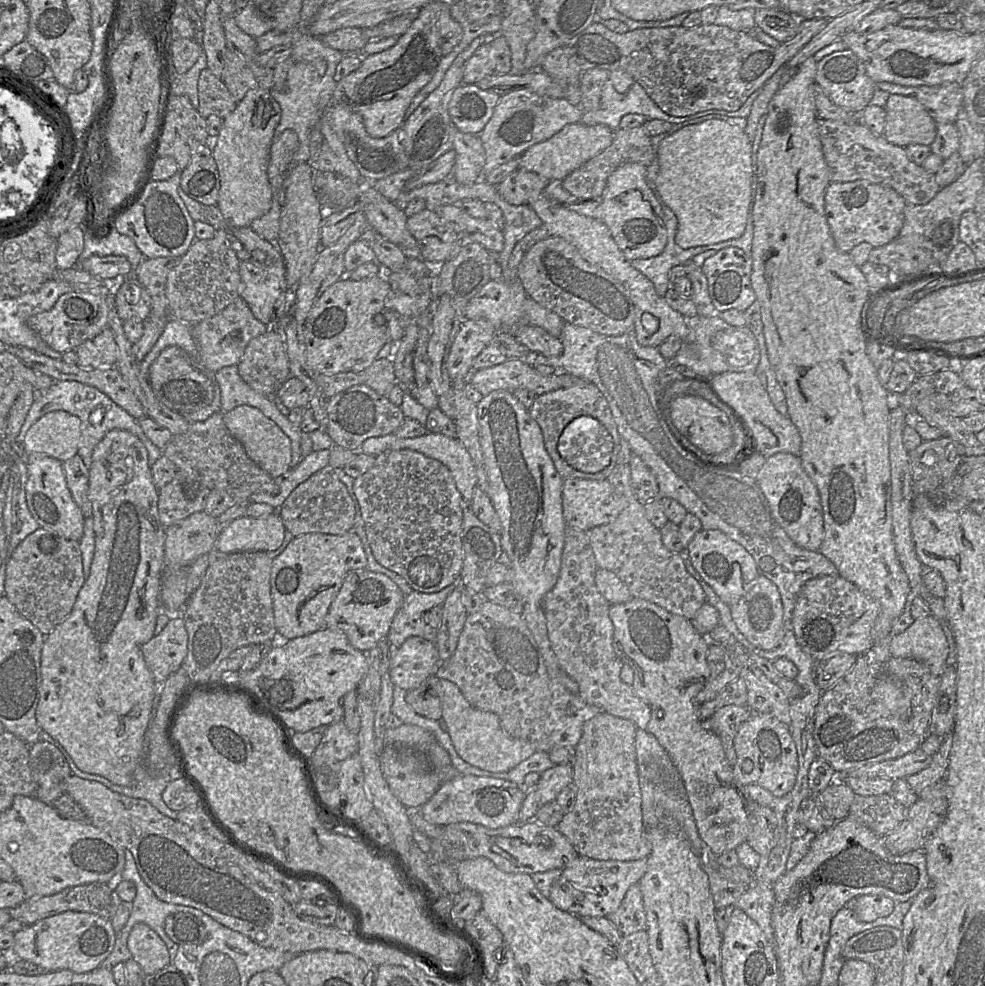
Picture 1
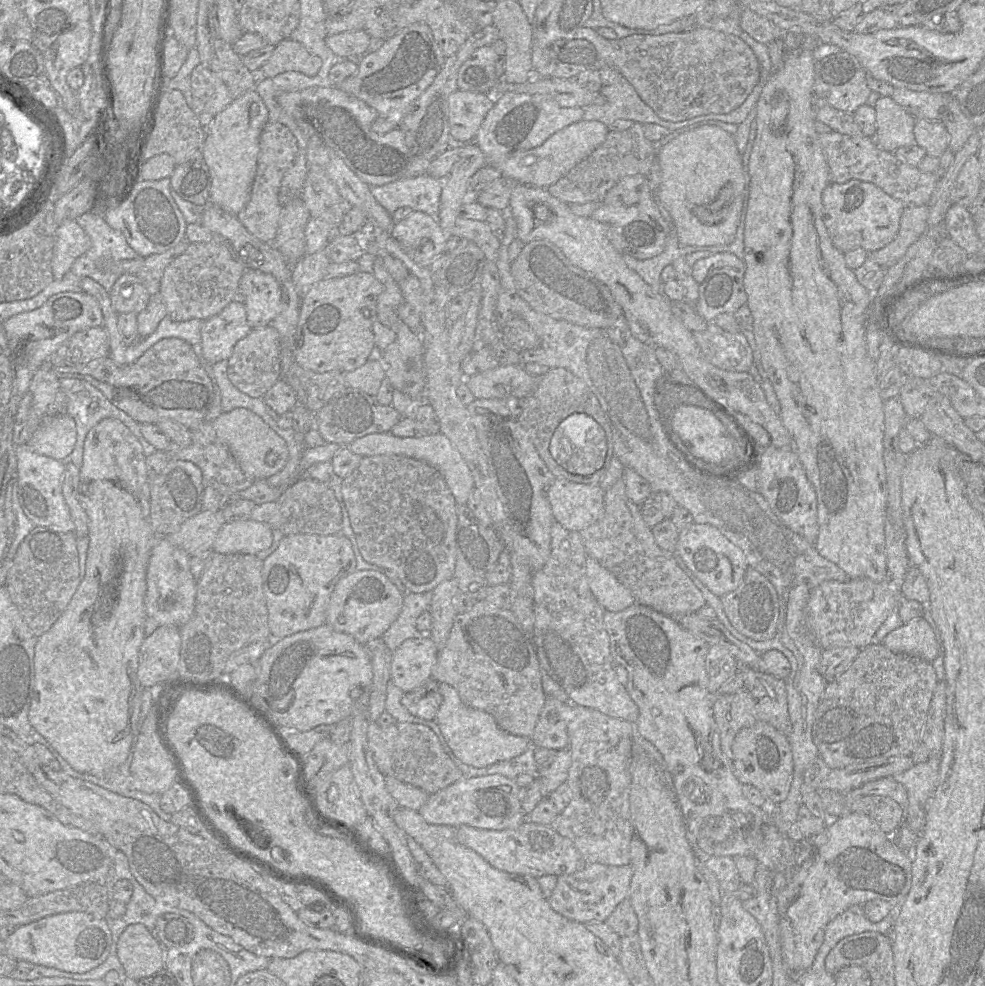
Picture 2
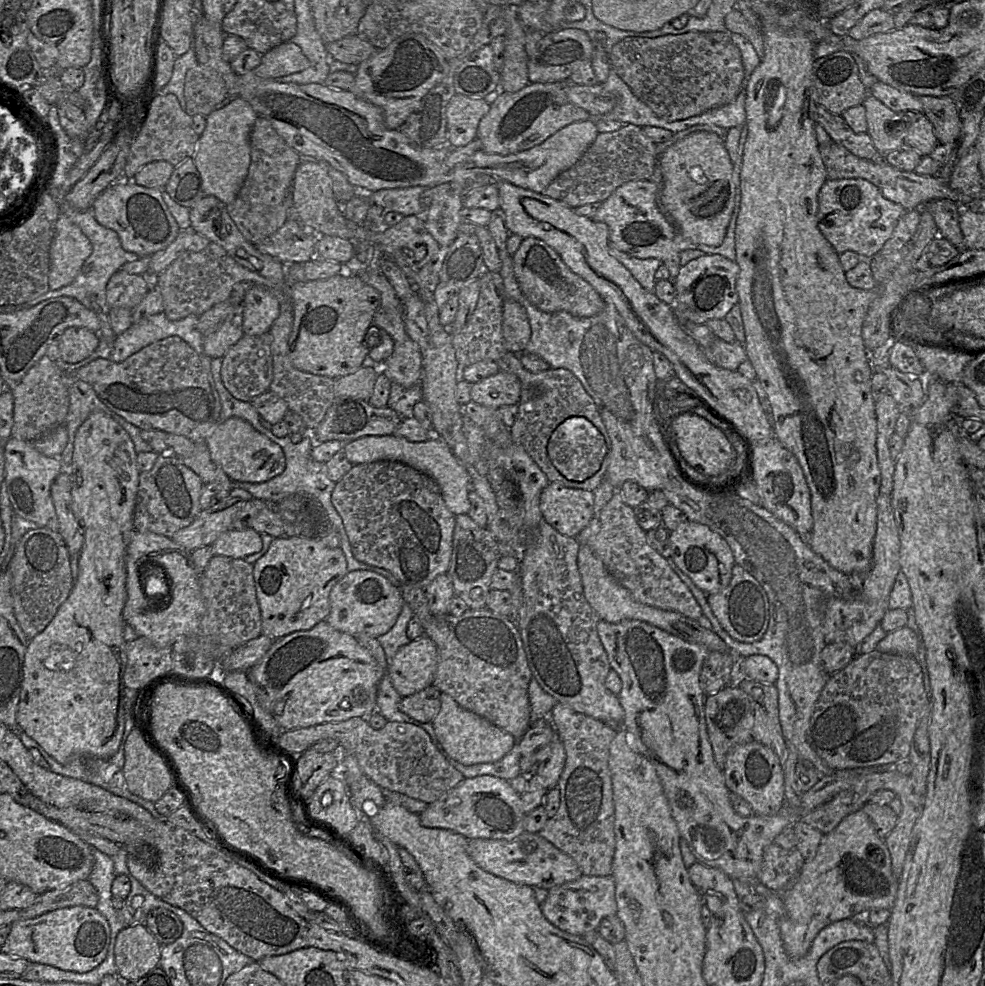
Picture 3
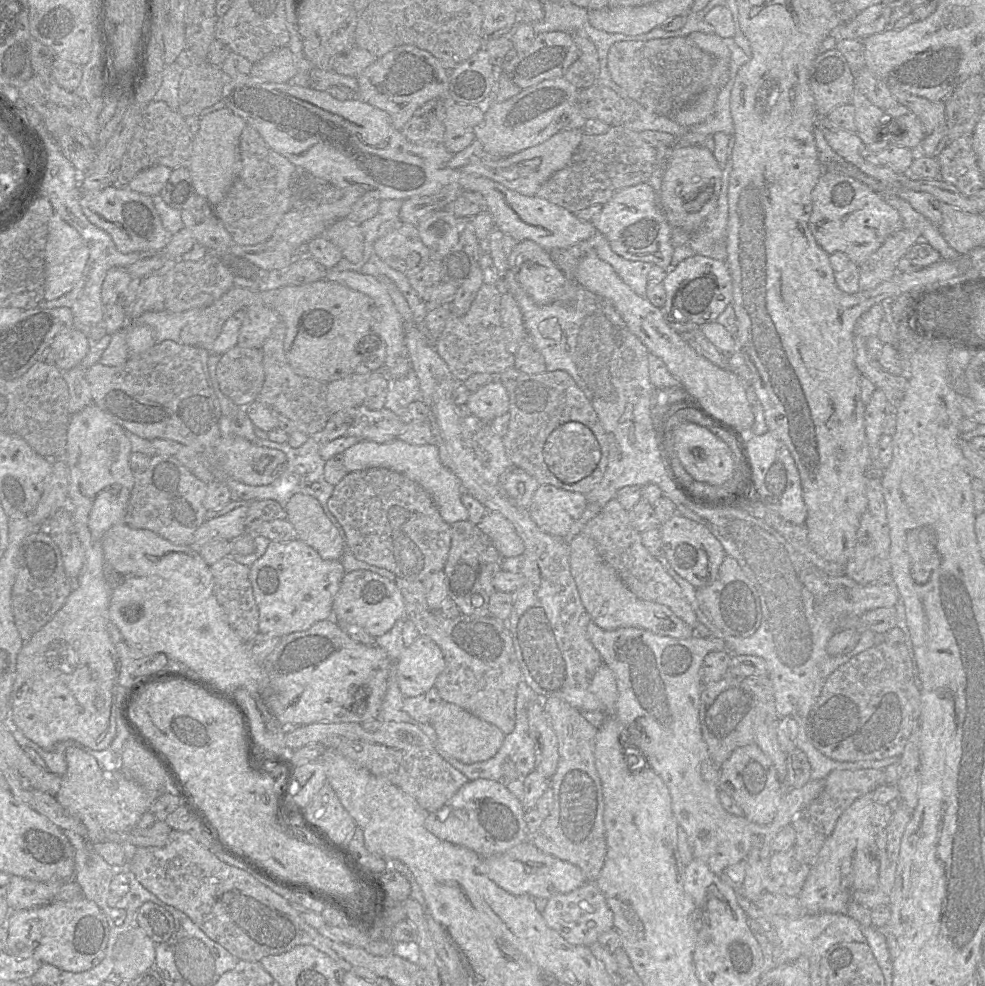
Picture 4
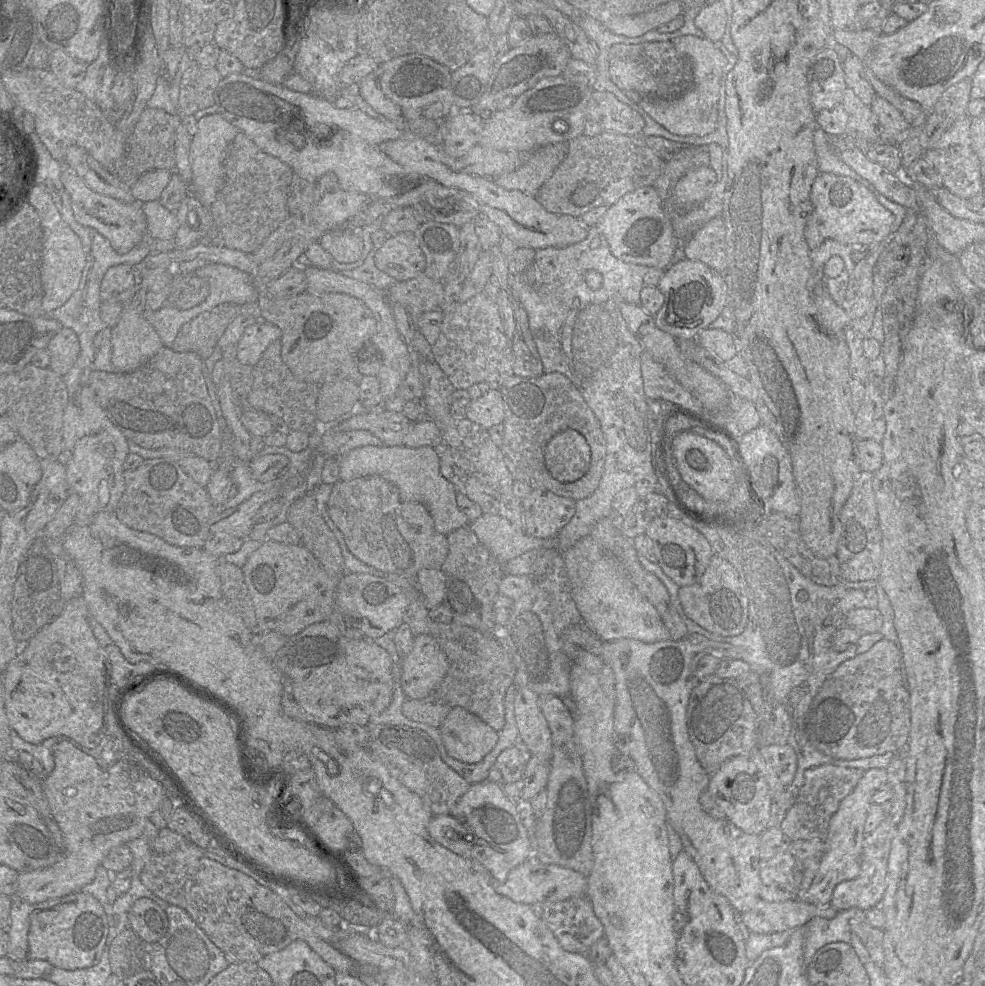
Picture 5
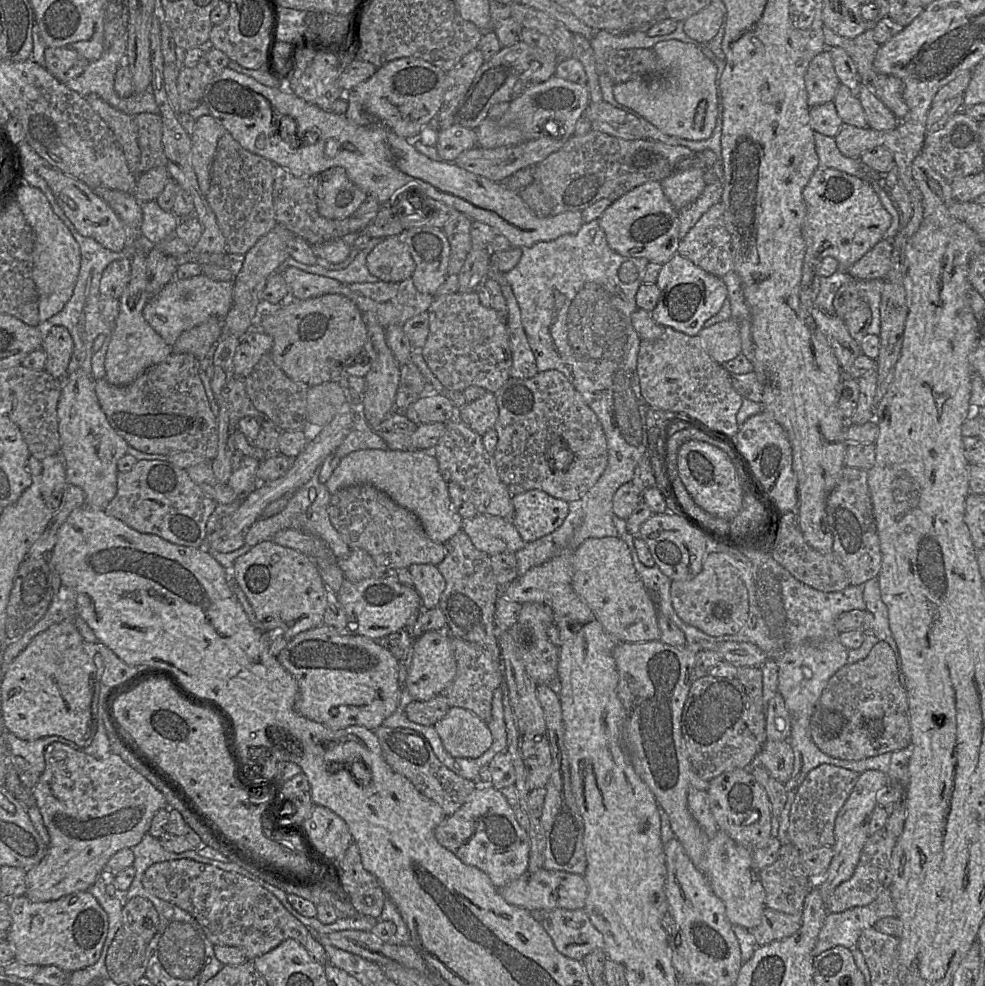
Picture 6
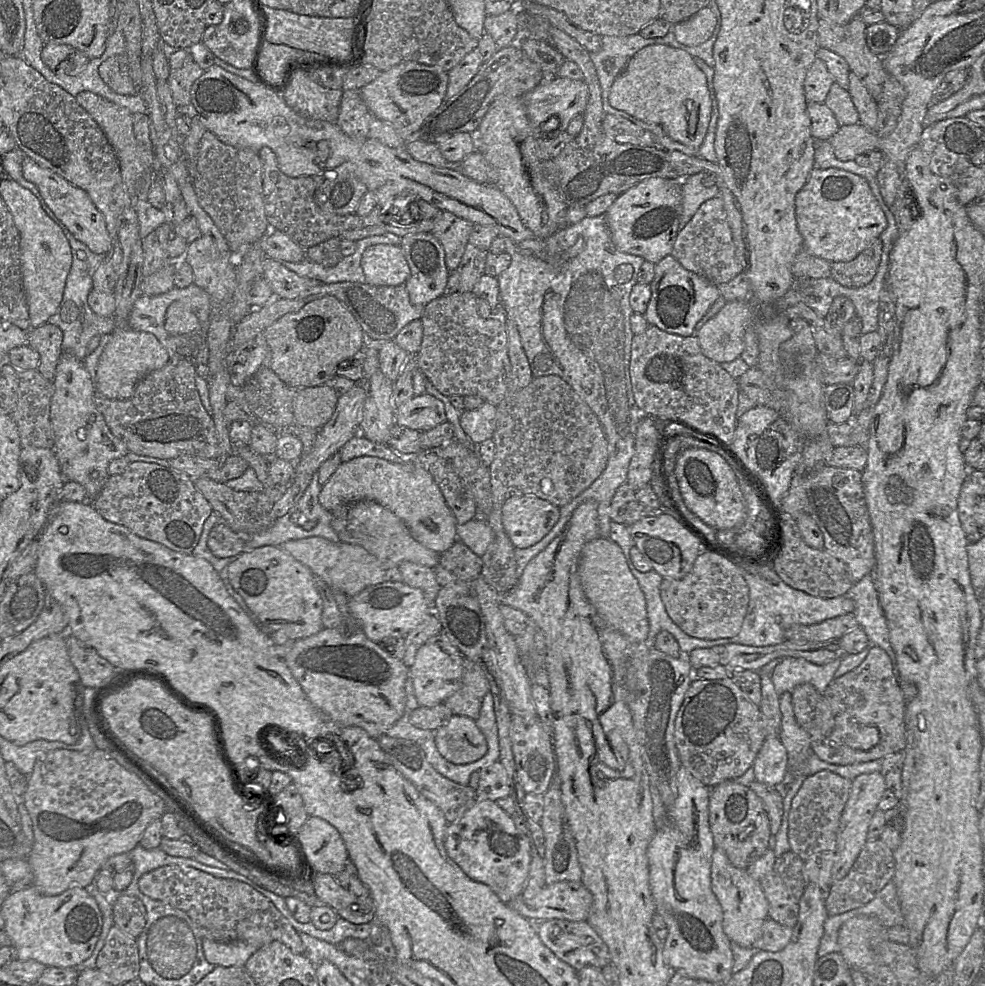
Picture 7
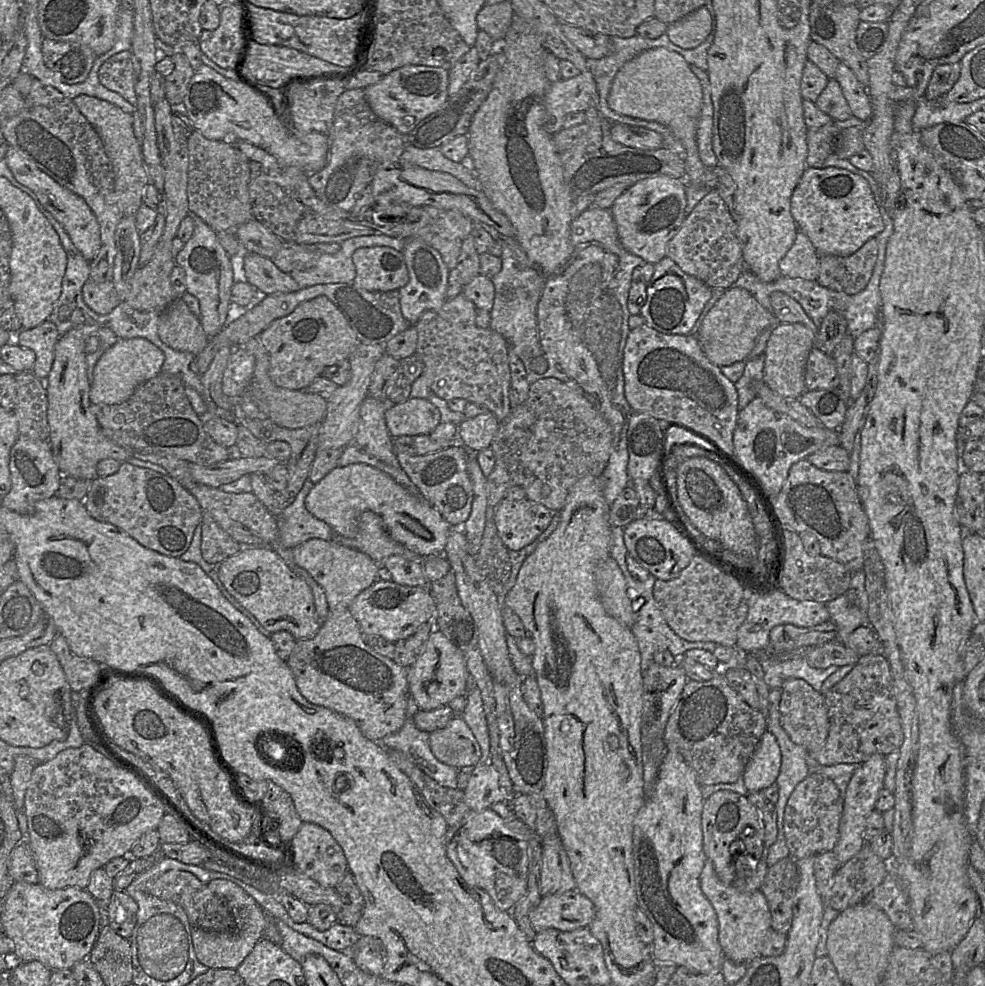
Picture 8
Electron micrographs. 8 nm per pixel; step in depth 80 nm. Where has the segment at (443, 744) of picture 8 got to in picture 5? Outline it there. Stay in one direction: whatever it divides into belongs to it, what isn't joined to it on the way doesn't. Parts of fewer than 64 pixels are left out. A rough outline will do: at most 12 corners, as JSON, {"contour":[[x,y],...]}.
{"contour":[[461,707],[438,728],[447,754],[478,763],[498,732]]}

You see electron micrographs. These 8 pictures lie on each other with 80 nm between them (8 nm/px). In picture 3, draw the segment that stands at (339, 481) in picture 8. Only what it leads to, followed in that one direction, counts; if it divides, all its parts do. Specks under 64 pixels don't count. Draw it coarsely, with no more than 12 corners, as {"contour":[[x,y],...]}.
{"contour":[[365,436],[353,465],[404,463],[436,481],[452,514],[468,514],[470,475],[441,437]]}

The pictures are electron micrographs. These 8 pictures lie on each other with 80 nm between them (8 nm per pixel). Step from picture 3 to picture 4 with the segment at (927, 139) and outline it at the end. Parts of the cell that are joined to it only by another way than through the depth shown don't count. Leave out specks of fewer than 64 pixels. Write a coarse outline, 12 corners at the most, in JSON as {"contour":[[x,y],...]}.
{"contour":[[900,104],[887,109],[901,130],[891,145],[916,150],[927,135]]}

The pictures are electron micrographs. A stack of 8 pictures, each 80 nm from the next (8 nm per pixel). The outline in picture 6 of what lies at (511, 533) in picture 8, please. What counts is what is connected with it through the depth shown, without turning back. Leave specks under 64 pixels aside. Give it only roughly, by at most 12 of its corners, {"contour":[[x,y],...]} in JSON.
{"contour":[[541,490],[512,498],[511,522],[528,544],[560,527],[569,502]]}

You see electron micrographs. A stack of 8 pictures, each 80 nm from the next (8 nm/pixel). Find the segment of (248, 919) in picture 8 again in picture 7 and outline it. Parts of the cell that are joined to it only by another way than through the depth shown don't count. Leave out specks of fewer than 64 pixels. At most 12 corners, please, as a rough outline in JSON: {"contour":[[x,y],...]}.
{"contour":[[202,939],[214,966],[244,966],[258,949],[245,941]]}

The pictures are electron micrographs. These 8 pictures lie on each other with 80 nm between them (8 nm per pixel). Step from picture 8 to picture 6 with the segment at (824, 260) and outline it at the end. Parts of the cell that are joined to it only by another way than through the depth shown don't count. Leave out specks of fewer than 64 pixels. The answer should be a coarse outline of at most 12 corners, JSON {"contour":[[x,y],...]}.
{"contour":[[882,239],[846,271],[856,280],[883,279],[893,240]]}

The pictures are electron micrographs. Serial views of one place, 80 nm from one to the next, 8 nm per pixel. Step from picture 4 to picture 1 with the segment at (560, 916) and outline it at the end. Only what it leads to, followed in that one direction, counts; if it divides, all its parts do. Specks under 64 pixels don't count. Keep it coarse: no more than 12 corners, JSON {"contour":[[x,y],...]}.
{"contour":[[578,856],[547,899],[578,917],[606,917],[639,883],[647,858]]}

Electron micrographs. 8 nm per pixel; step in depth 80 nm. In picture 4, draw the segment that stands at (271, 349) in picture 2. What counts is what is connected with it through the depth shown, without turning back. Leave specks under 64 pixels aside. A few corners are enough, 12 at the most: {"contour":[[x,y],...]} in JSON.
{"contour":[[235,345],[216,367],[220,390],[239,407],[260,393],[258,348]]}

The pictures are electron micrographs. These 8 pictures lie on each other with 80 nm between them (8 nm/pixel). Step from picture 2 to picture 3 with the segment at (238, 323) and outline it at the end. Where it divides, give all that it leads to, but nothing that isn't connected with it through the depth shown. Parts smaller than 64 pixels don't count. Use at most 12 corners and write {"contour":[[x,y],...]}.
{"contour":[[243,304],[203,338],[204,353],[222,358],[243,336]]}

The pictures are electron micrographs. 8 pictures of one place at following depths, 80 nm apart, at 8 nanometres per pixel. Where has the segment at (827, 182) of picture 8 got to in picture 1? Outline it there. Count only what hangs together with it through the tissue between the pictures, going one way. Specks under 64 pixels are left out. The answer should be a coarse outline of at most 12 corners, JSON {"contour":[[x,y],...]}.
{"contour":[[830,182],[836,247],[873,248],[900,233],[907,205],[889,186]]}

